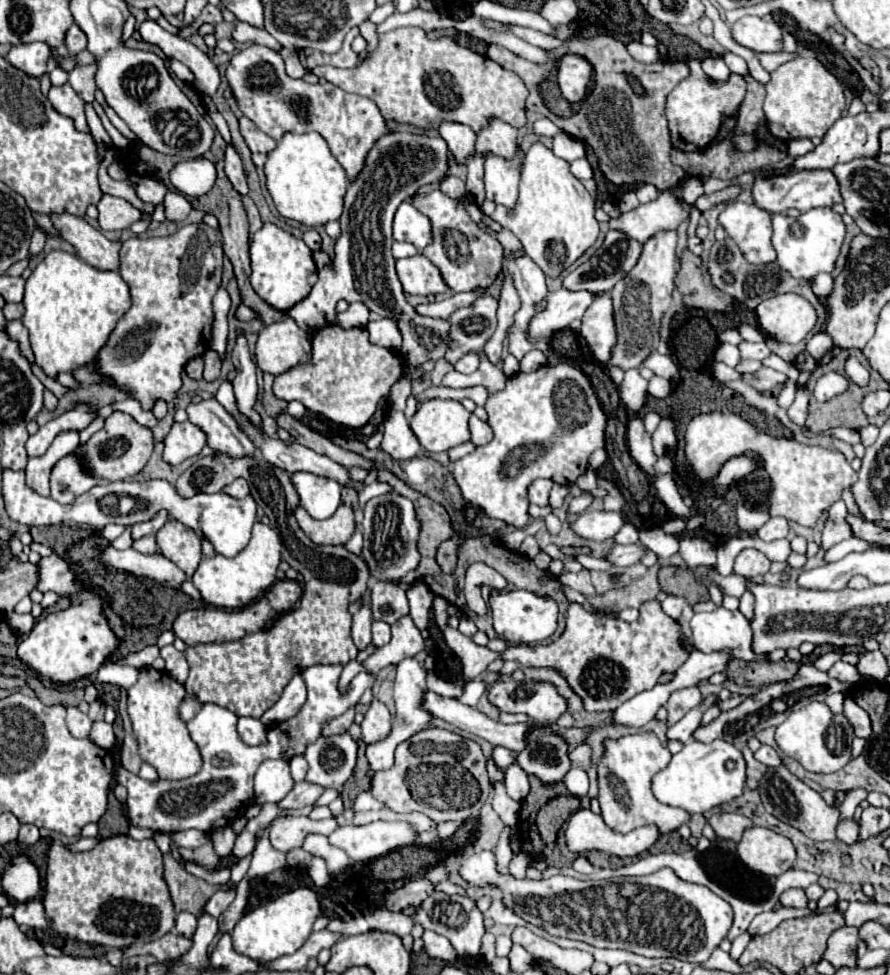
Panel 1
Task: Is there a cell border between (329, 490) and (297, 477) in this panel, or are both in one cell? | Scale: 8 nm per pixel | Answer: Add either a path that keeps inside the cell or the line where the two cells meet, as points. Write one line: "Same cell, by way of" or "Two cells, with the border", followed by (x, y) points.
Same cell, by way of (313, 488)

